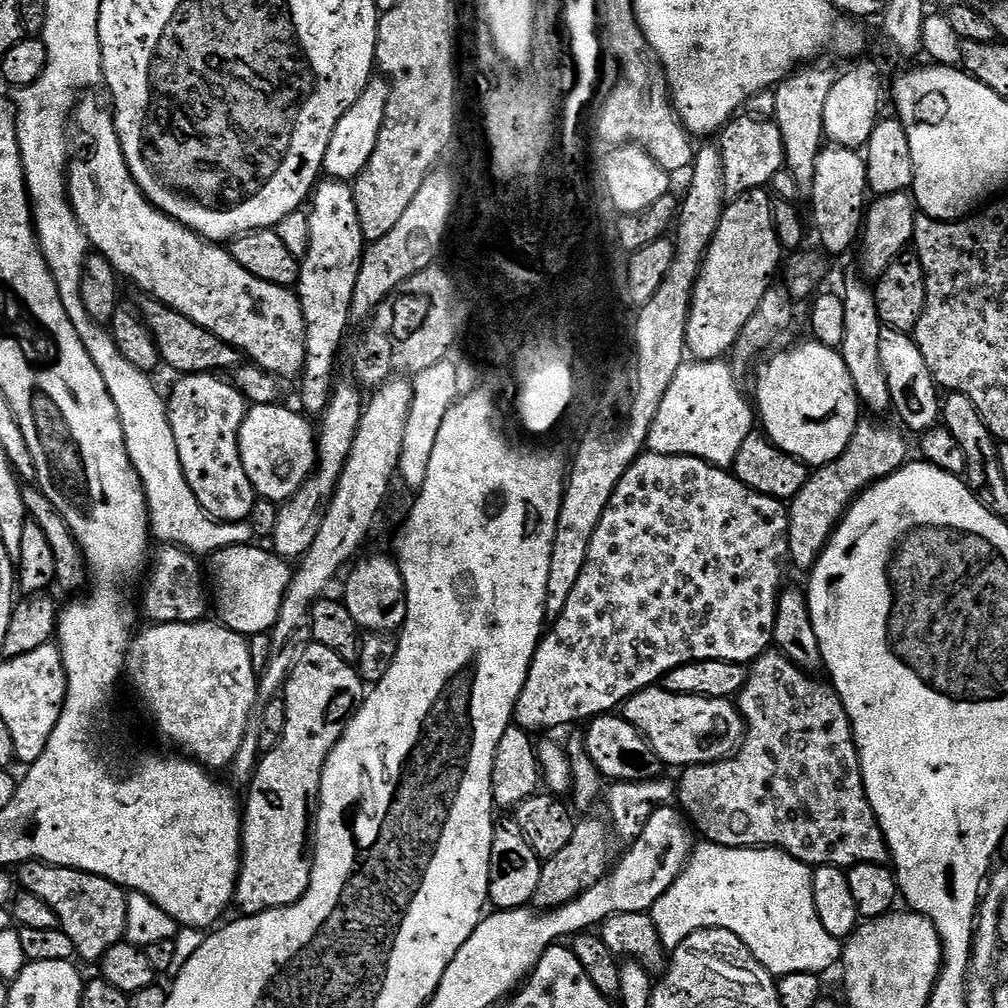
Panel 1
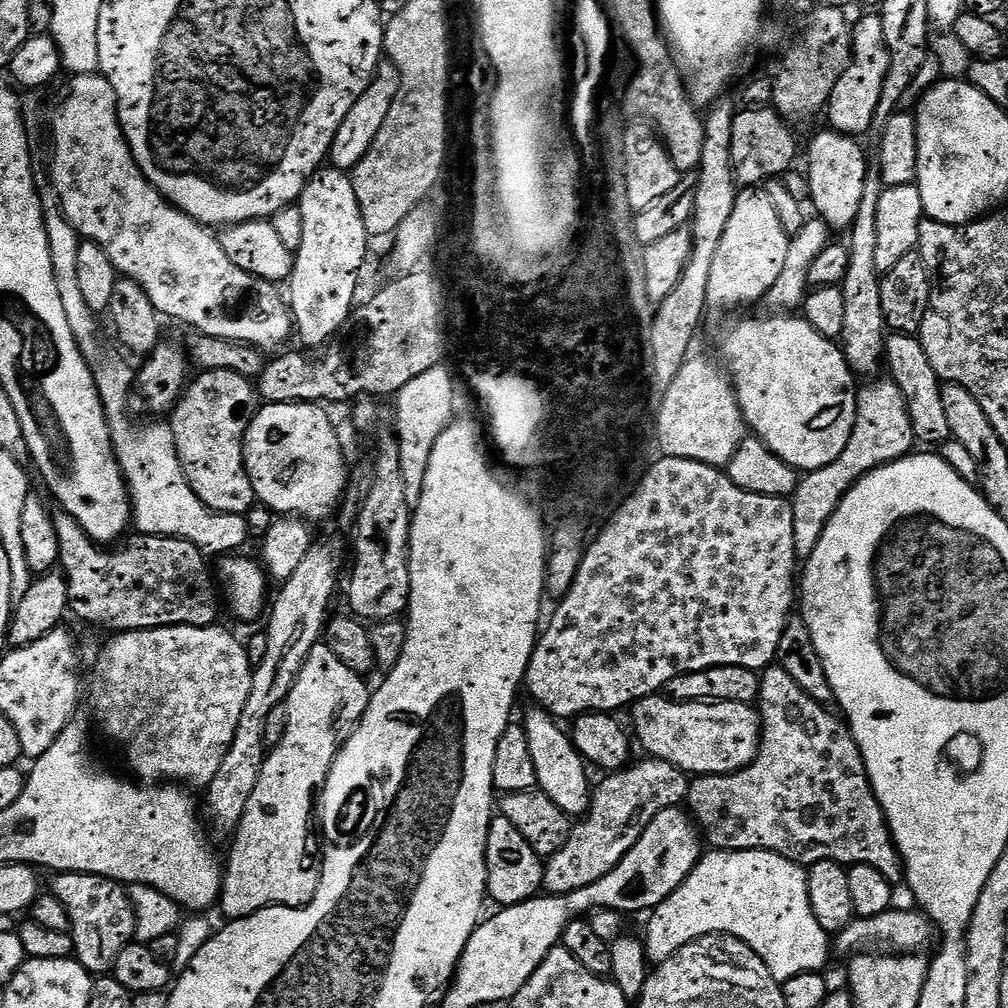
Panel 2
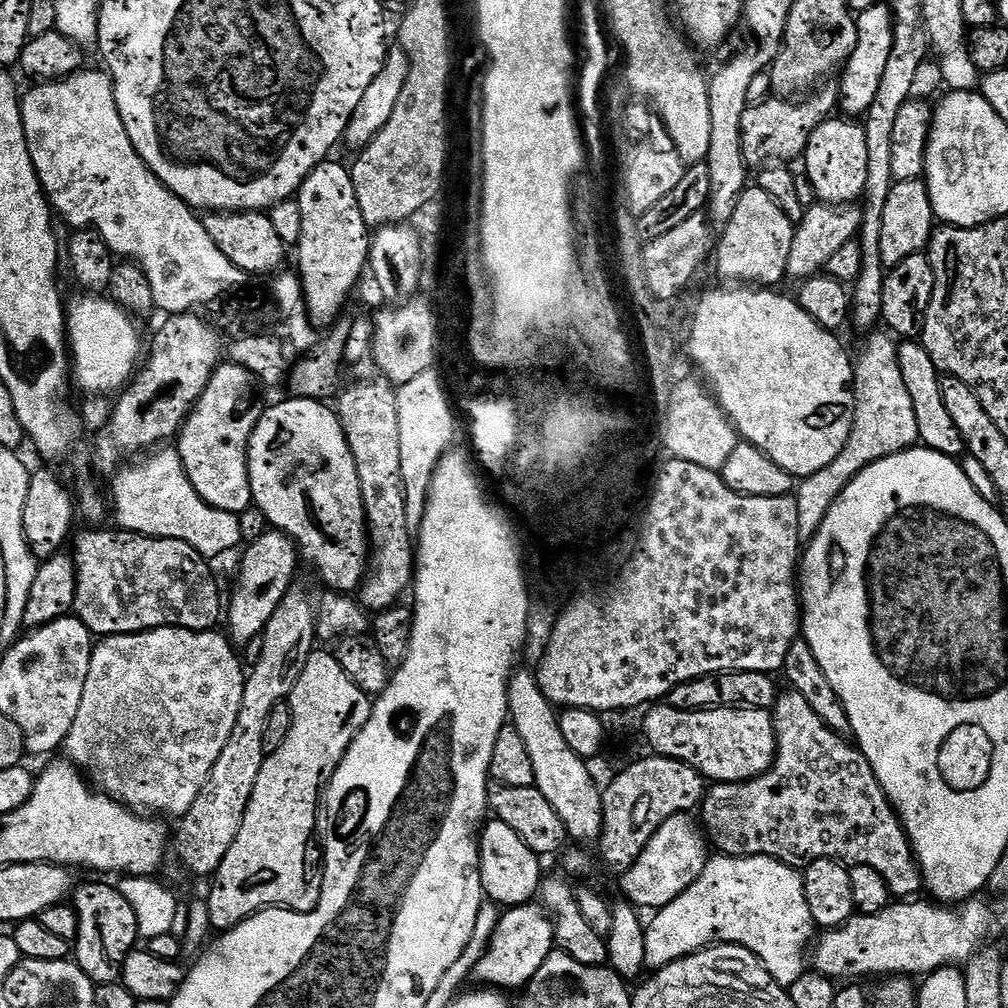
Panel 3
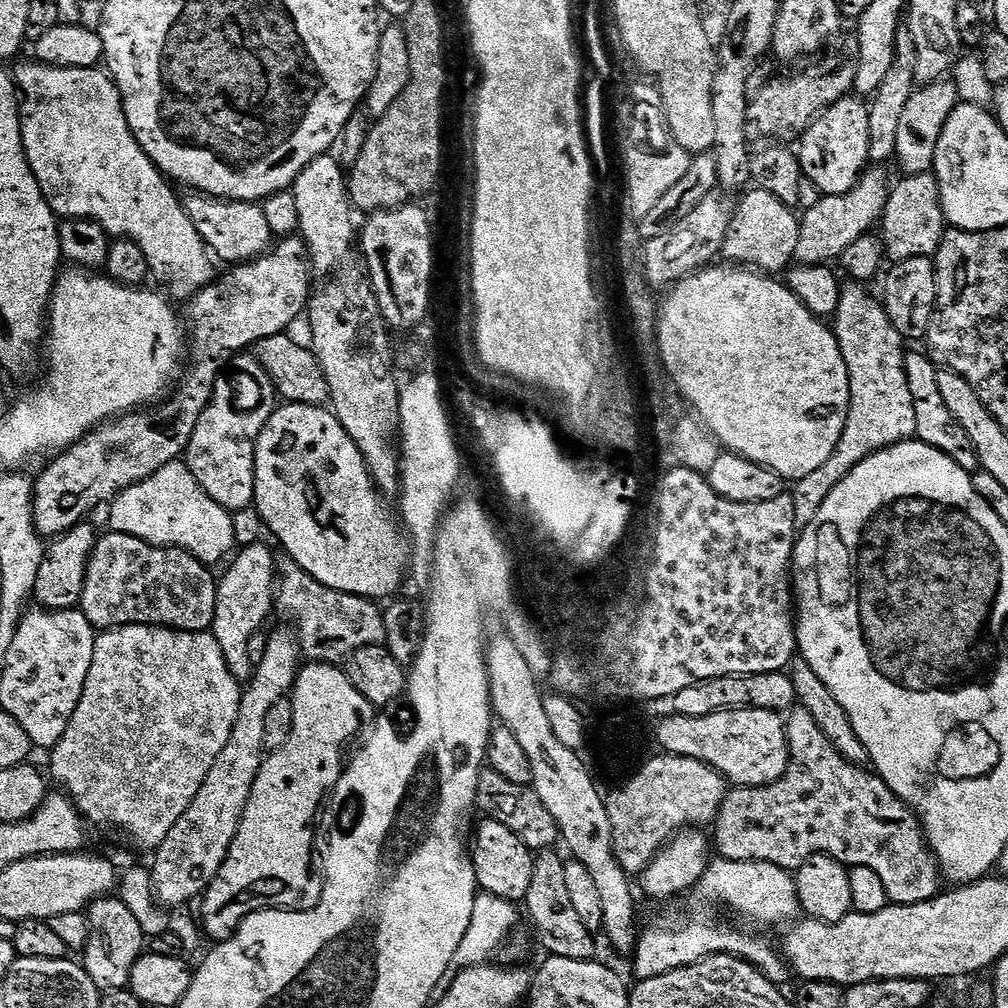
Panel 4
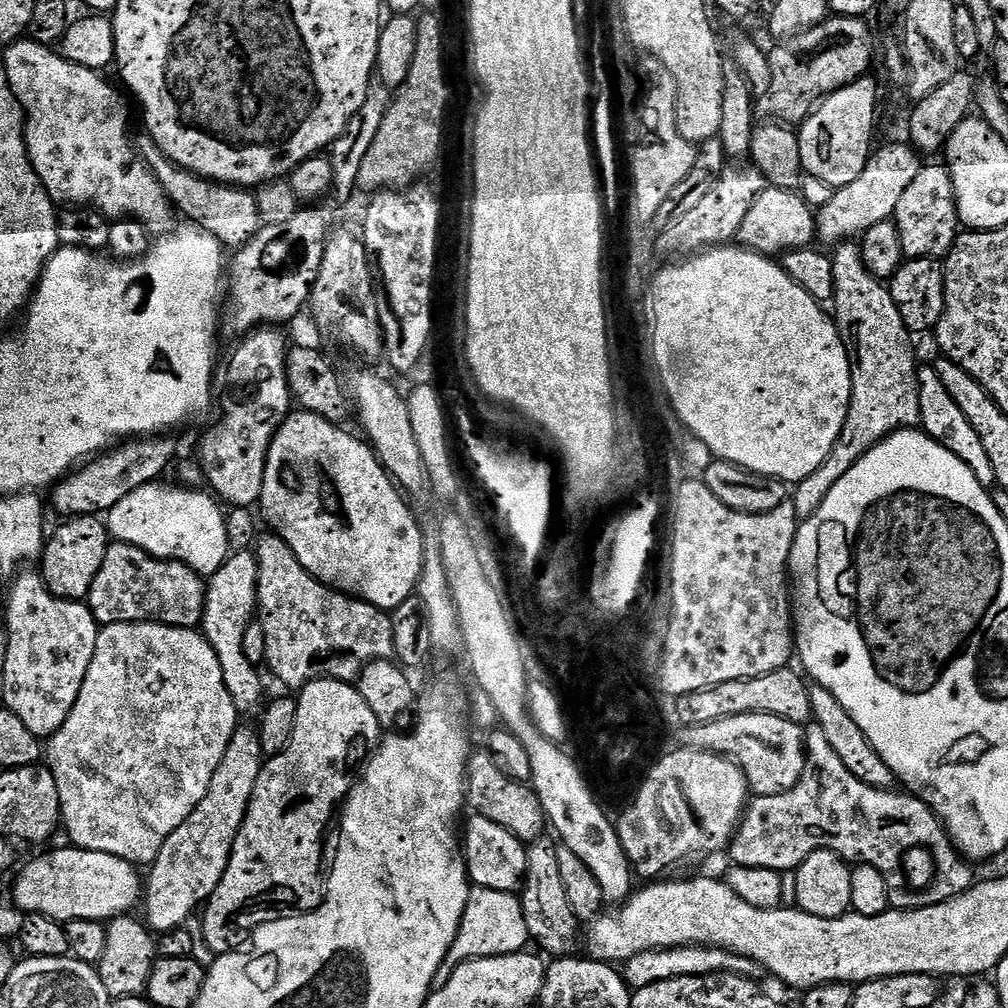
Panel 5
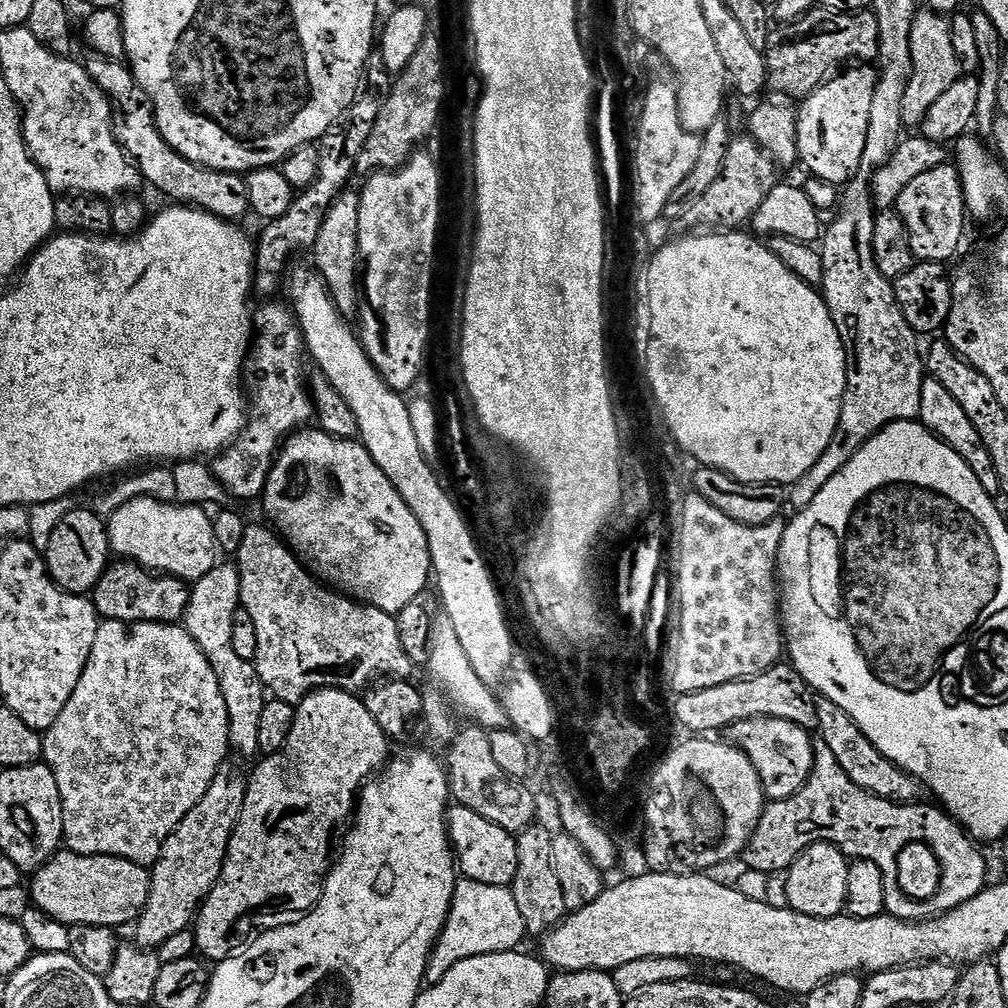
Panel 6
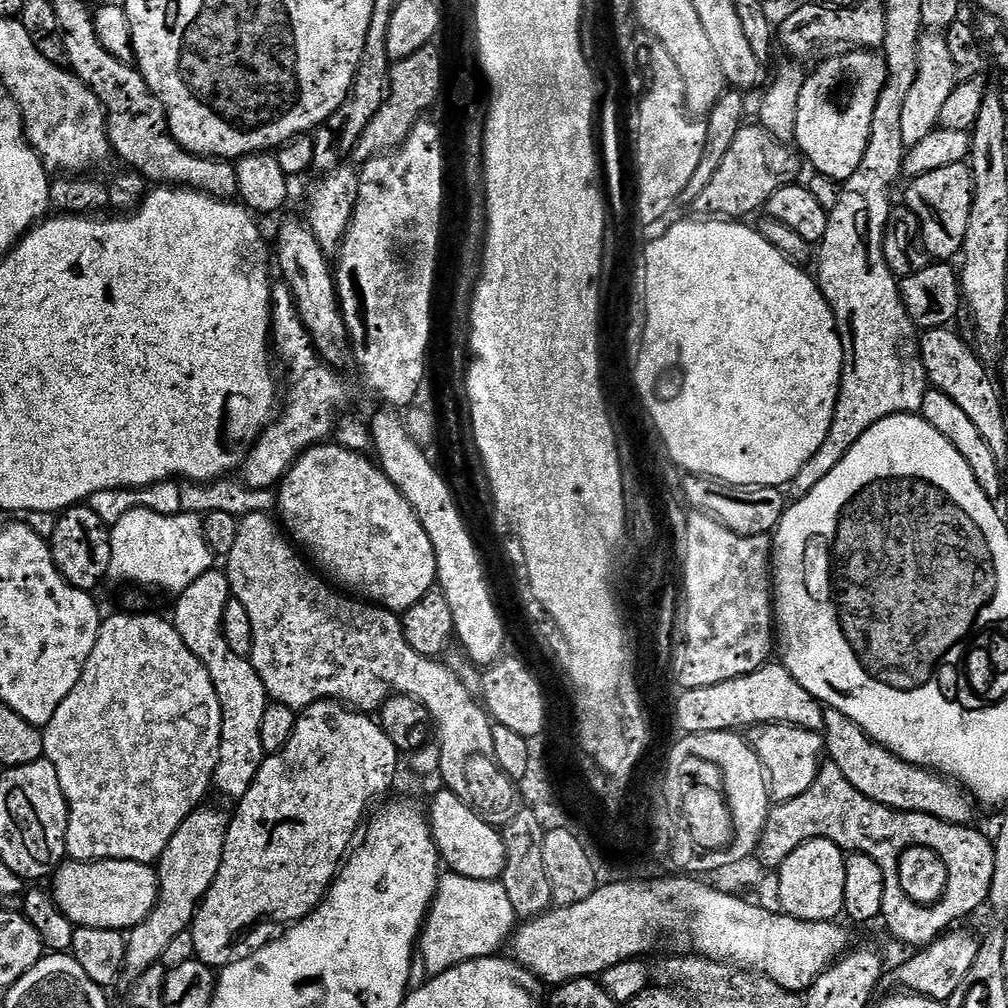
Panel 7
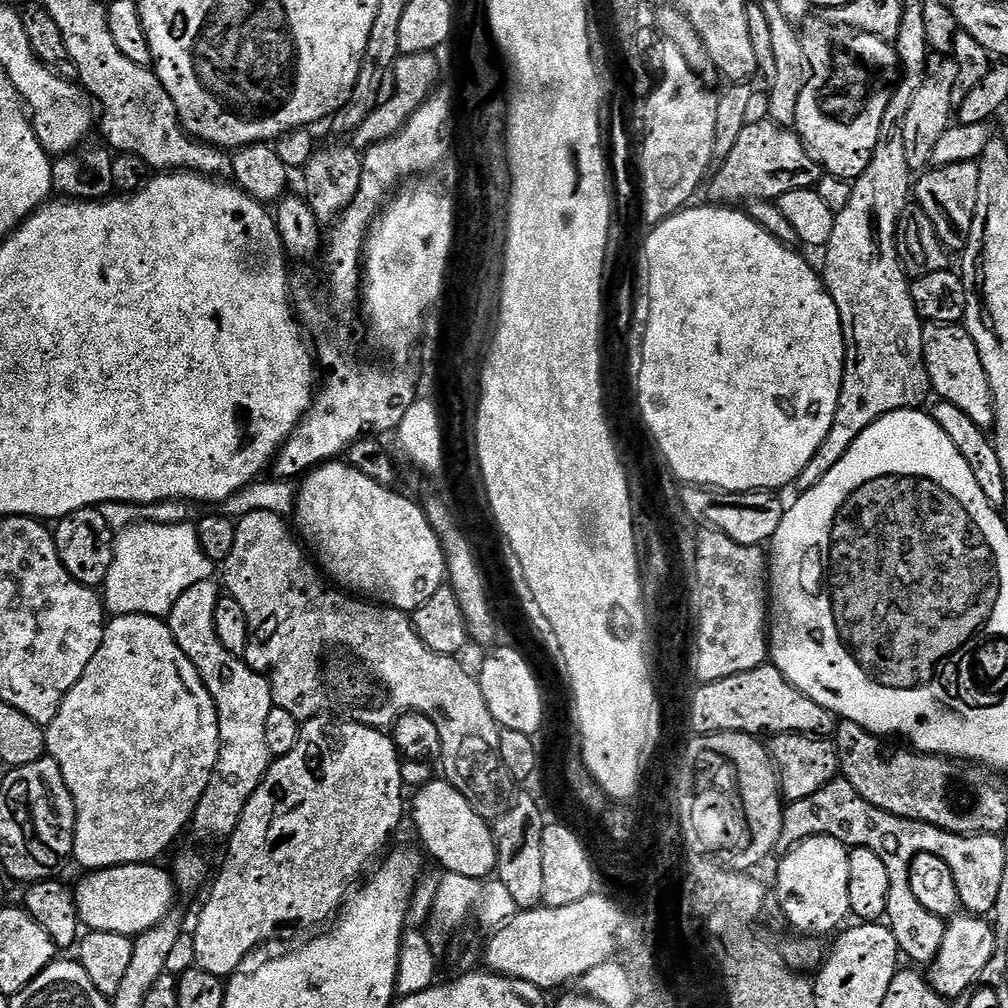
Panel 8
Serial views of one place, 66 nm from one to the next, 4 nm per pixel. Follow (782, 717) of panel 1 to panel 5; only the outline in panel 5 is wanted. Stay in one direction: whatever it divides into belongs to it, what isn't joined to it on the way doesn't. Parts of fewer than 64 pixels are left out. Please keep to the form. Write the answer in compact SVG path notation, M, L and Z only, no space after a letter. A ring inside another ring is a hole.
M812 722L807 725L804 733L804 746L806 759L802 778L790 790L773 796L753 795L749 799L740 824L732 836L732 843L728 845L727 855L732 855L732 864L738 868L765 868L779 874L792 874L799 868L802 862L810 854L814 854L823 848L829 848L831 852L837 852L842 859L853 865L869 864L878 870L886 878L890 890L890 902L896 908L925 908L926 905L949 900L953 894L964 892L971 888L974 877L968 867L969 861L961 857L956 851L948 832L942 821L936 817L934 810L926 802L909 794L907 791L875 788L850 774L846 770L842 758L834 754L830 742L826 742L826 733L822 726ZM912 848L925 848L930 850L934 858L934 878L929 888L913 890L908 886L908 880L904 877L904 853Z

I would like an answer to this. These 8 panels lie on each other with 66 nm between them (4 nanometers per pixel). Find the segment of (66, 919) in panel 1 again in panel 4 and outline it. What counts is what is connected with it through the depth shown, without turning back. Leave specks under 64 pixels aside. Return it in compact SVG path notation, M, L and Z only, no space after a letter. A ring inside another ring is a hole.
M112 894L89 904L86 915L90 922L90 938L82 953L82 967L86 974L90 974L94 986L101 993L127 989L134 964L146 951L146 937L142 926L138 926L133 912L126 907L126 902Z

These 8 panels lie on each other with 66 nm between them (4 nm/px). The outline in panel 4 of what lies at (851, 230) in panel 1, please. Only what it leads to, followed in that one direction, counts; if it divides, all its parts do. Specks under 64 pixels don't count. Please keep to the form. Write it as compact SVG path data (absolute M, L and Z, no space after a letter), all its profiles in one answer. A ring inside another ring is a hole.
M845 98L830 105L813 124L804 131L799 141L798 155L804 178L814 182L825 196L846 194L855 187L869 167L870 118L868 104L863 99Z

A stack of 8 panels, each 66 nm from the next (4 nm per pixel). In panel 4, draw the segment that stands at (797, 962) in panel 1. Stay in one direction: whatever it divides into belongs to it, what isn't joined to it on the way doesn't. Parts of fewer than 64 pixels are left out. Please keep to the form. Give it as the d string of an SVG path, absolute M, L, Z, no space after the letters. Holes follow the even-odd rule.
M716 858L708 865L706 874L697 884L697 894L706 904L698 905L681 924L672 924L669 928L650 928L639 933L635 953L630 960L637 981L658 978L662 974L670 974L670 970L685 968L708 956L719 955L747 961L777 986L784 986L792 978L787 961L777 949L775 951L758 936L720 924L719 918L715 916L715 906L722 906L744 918L768 926L787 925L795 921L801 913L800 900L797 897L795 877L787 869L757 860L738 862Z

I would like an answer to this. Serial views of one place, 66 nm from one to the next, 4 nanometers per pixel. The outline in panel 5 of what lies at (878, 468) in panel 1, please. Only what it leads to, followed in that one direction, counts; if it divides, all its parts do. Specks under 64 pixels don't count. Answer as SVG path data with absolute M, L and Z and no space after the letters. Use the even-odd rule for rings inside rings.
M845 242L831 253L834 266L834 319L850 358L852 397L842 434L834 442L834 450L826 454L826 462L795 485L790 496L797 517L809 520L826 502L826 494L838 486L838 478L857 464L876 444L901 430L912 430L920 422L918 402L918 363L912 349L913 333L909 332L891 291L866 270L859 243Z

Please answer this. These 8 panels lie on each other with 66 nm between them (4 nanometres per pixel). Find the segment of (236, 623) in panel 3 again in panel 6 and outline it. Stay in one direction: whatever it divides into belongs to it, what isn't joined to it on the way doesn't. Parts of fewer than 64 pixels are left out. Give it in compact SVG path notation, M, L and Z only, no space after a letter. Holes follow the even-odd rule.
M217 563L200 580L191 585L188 612L182 619L182 626L198 642L198 646L210 662L214 674L220 680L222 698L226 698L228 711L228 742L244 756L257 755L258 726L261 725L266 689L251 660L238 658L234 654L234 622L240 603L240 570L235 563Z

